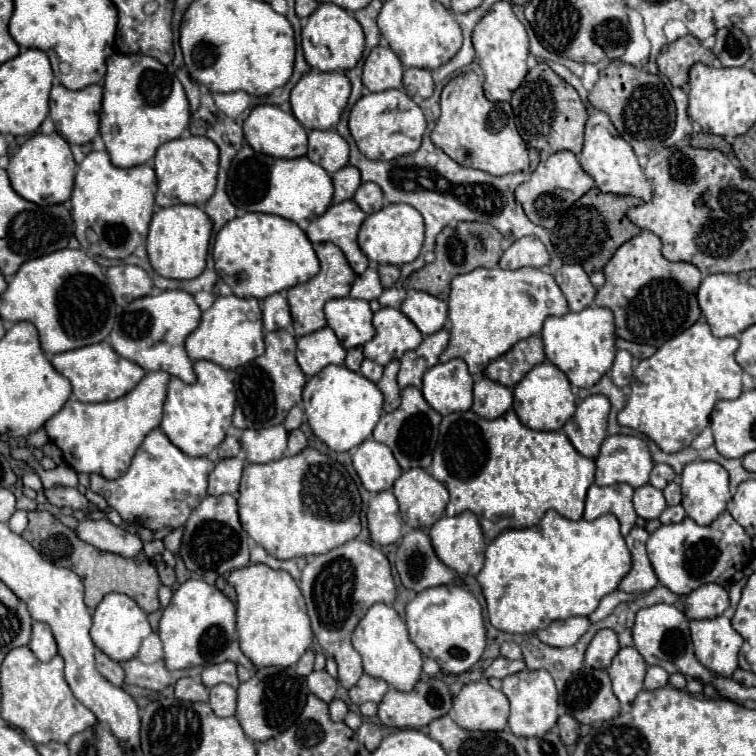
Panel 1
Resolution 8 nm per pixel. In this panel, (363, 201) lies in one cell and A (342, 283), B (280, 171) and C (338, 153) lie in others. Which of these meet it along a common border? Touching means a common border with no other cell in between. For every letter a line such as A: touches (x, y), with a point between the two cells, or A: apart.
A: apart
B: apart
C: apart

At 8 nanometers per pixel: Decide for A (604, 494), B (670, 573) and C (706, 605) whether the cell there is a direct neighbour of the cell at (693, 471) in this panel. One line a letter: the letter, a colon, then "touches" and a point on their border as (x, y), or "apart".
A: apart
B: touches (708, 523)
C: apart

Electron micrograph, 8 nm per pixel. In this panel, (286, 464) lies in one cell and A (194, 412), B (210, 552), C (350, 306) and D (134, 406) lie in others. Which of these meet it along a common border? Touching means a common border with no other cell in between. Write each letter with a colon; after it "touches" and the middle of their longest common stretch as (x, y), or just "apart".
A: apart
B: touches (240, 521)
C: apart
D: apart

